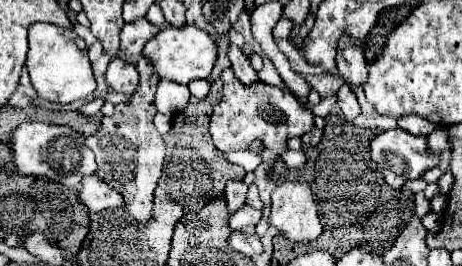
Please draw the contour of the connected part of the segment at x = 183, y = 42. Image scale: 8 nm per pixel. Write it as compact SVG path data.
M168 25L144 45L144 55L152 61L160 79L190 83L192 79L210 77L218 57L218 45L210 33L206 33L204 29L198 29L196 25L184 25L182 29L174 29Z

